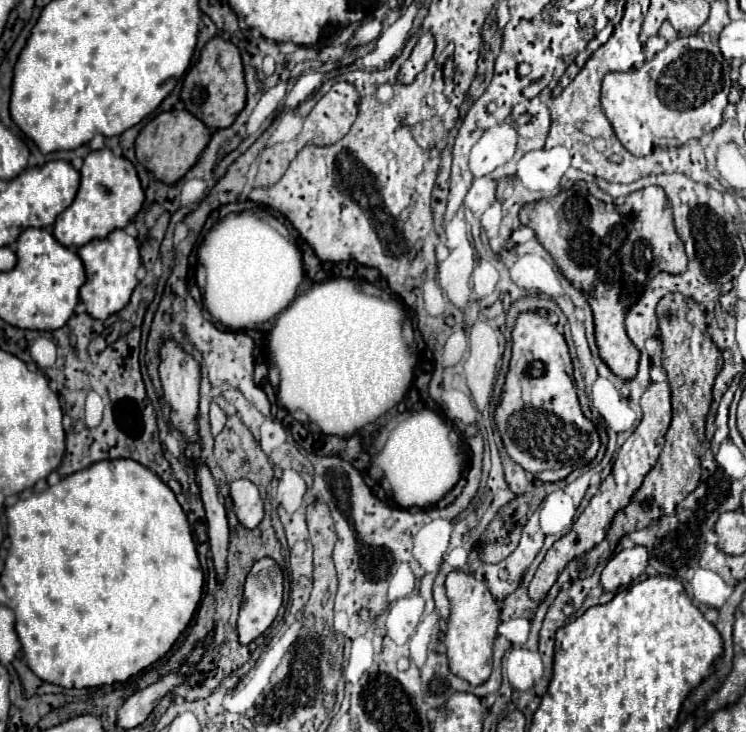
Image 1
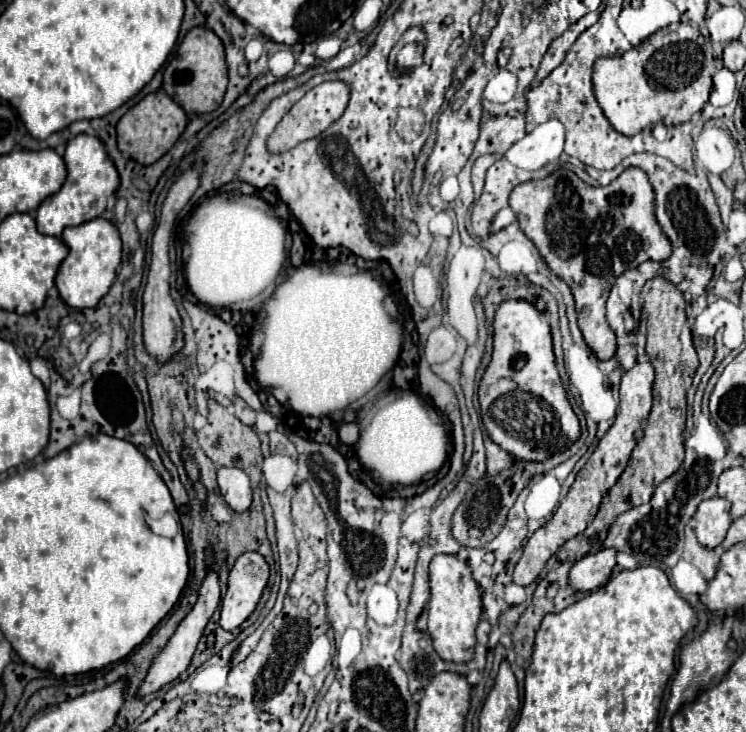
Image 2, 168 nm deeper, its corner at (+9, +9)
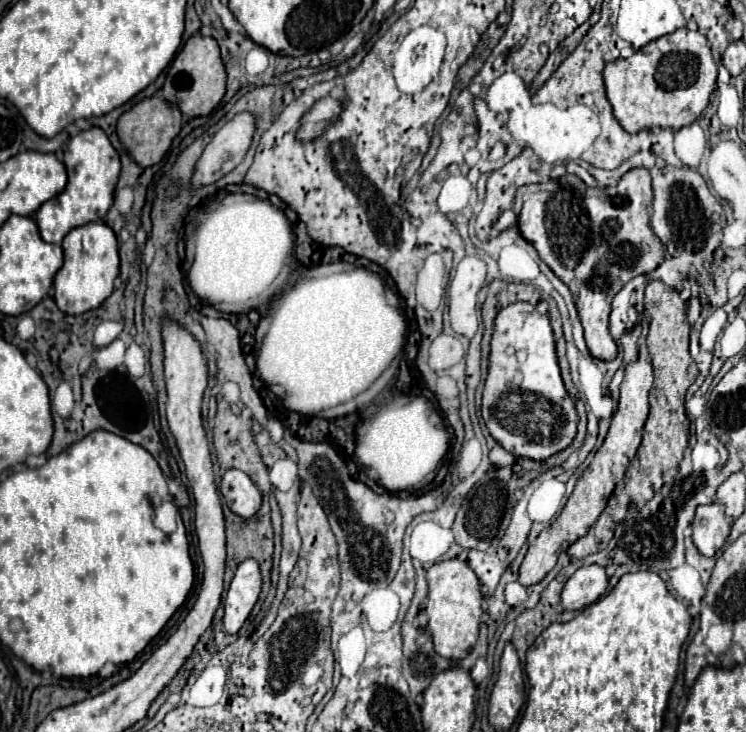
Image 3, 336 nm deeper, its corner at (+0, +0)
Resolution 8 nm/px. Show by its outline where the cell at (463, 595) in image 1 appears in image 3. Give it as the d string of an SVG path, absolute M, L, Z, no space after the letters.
M447 559L435 563L427 571L429 595L425 601L425 613L429 617L429 631L433 635L435 651L451 661L461 661L477 643L477 631L483 617L483 593L473 569L459 559Z

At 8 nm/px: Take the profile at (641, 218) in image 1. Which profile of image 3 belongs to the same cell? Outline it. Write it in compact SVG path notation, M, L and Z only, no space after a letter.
M631 169L617 187L593 189L577 175L565 175L541 185L525 185L519 193L523 201L519 231L551 271L571 289L589 353L601 361L615 359L617 343L609 335L613 295L629 279L657 269L665 259L665 247L649 227L649 207L653 203L649 171Z

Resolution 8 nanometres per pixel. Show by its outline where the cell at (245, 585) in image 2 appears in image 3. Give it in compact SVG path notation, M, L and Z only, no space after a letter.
M255 559L243 561L233 575L233 581L229 585L227 599L225 599L223 625L227 633L235 635L243 627L243 623L251 615L259 599L261 585L263 585L263 577L259 571L259 563Z

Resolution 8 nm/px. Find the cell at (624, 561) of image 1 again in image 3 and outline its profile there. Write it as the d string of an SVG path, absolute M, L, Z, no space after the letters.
M585 565L575 571L575 575L565 583L561 593L561 605L567 611L583 609L595 603L609 585L609 577L605 567L601 565Z

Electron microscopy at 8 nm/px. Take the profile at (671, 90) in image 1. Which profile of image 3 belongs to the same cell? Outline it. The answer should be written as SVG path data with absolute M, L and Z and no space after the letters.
M683 27L673 35L655 39L629 59L607 63L603 79L613 115L627 133L635 135L651 127L669 127L677 131L695 123L709 105L715 91L717 63L711 55L707 37Z

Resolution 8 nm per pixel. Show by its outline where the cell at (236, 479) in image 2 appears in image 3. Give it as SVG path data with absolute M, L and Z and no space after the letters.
M239 469L225 471L219 491L223 493L229 509L243 519L251 519L261 507L261 491L257 485Z

